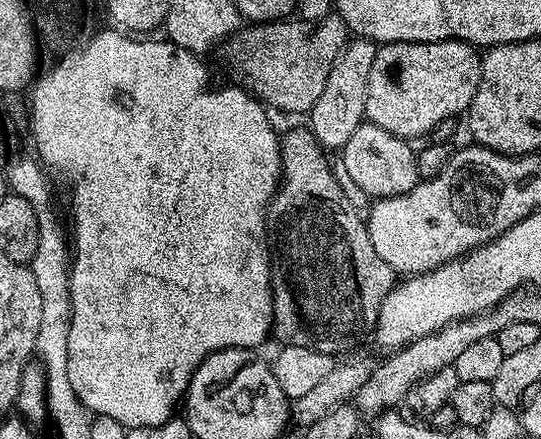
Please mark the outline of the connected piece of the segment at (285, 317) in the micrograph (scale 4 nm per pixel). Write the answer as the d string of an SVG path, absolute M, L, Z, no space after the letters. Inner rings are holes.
M306 125L295 126L292 130L282 131L279 134L279 151L281 152L281 164L283 165L283 176L279 179L279 189L275 191L275 197L271 200L271 205L267 207L267 241L269 243L269 257L271 259L271 325L274 337L280 338L283 346L308 346L317 352L325 352L332 356L339 356L342 350L347 350L350 346L355 346L363 337L370 335L374 331L375 324L379 320L379 309L389 296L391 289L397 284L397 275L377 252L373 252L373 244L367 235L367 227L360 211L350 206L345 195L338 187L337 177L332 170L332 163L329 161L325 148L311 134Z

